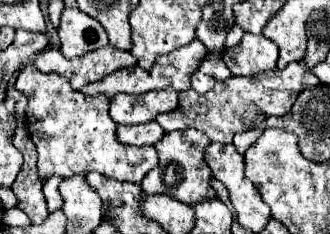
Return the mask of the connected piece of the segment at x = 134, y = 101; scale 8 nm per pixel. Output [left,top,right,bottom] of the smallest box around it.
[110,87,178,125]

